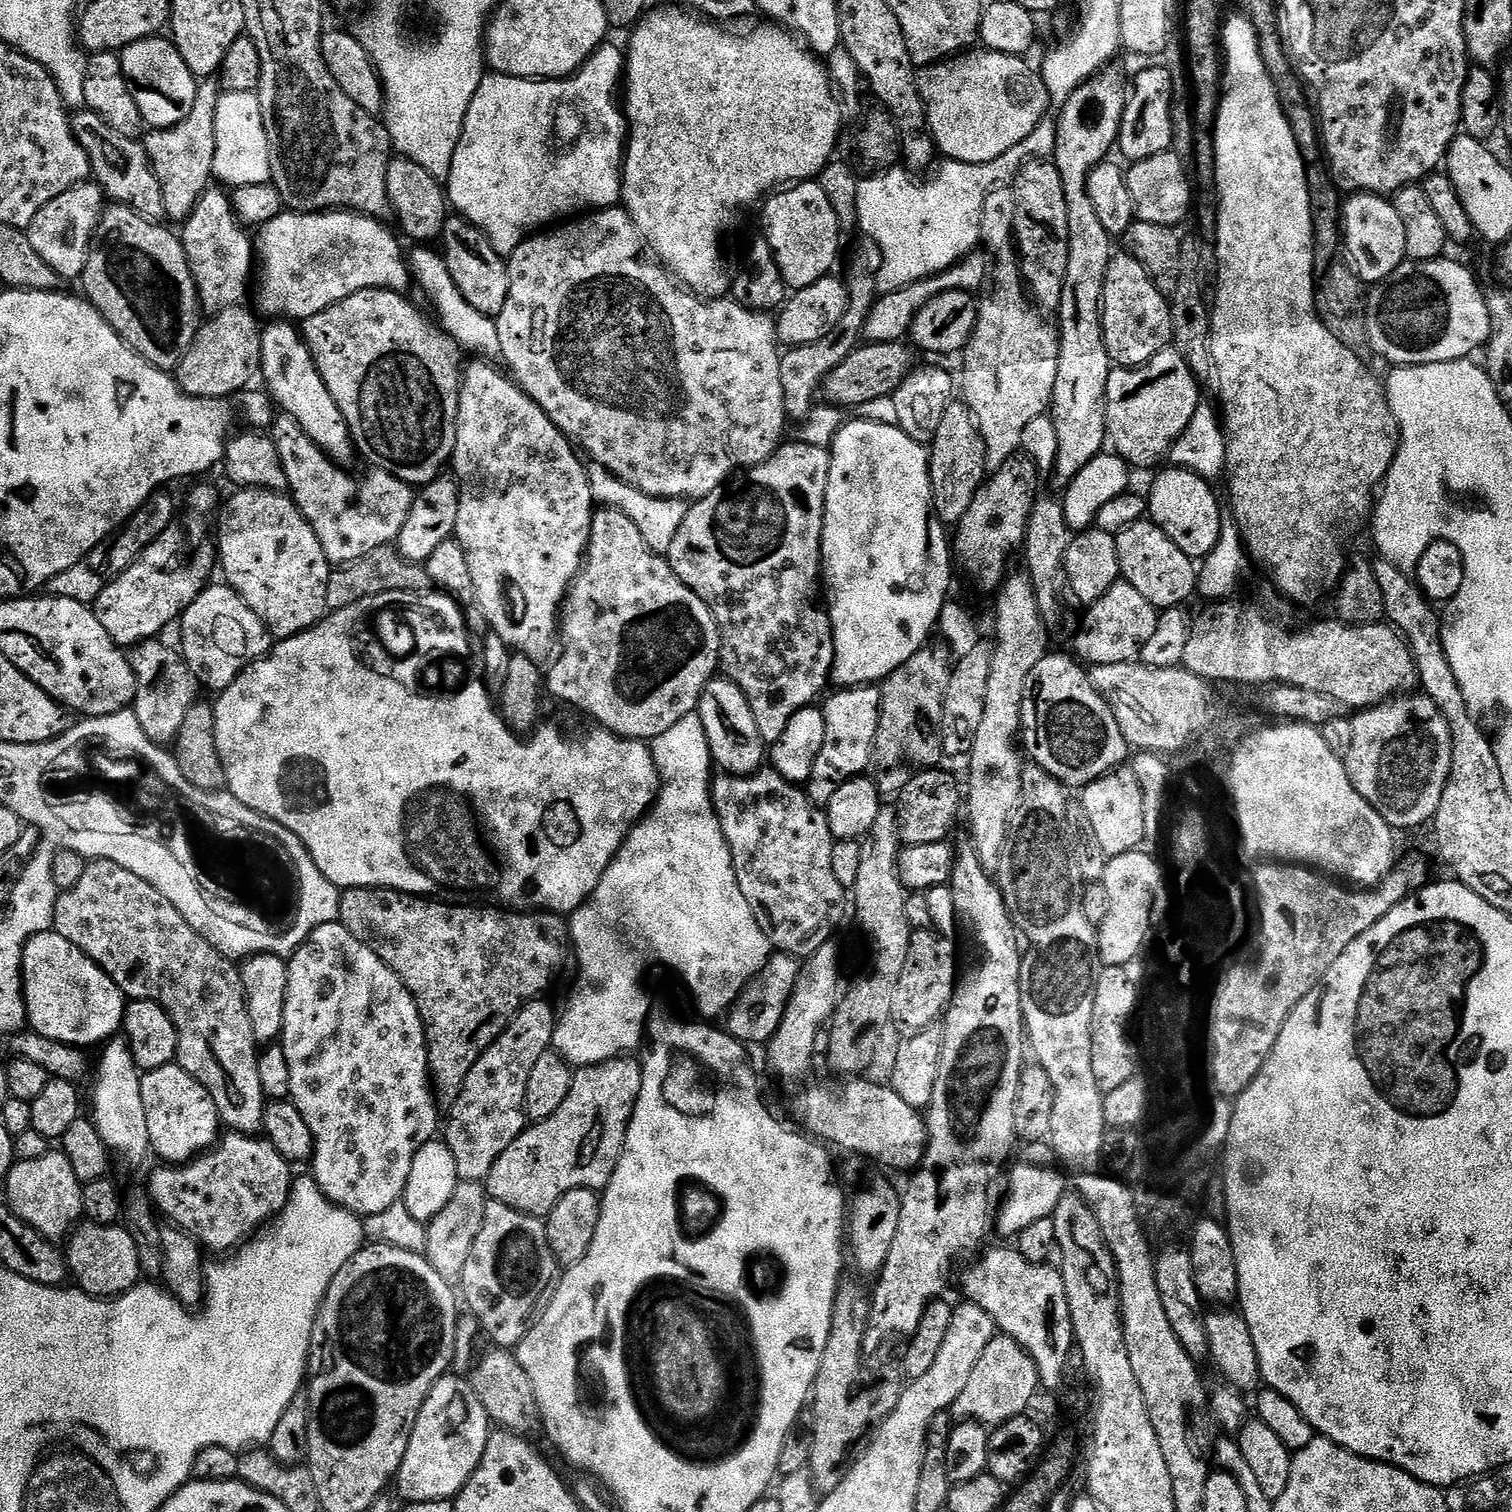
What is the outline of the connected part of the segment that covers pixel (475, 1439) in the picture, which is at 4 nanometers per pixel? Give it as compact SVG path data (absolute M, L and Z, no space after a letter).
M445 1374L428 1391L426 1402L412 1427L406 1458L396 1472L394 1488L400 1491L401 1501L455 1501L457 1494L474 1474L490 1439L490 1421L486 1410L476 1401L467 1379Z

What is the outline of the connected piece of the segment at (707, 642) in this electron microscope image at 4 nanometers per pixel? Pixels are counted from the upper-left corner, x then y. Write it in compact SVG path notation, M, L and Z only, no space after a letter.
M600 506L592 514L590 542L588 551L584 553L584 565L580 567L580 572L573 580L571 588L568 589L568 595L565 596L560 609L558 655L548 666L548 670L546 668L547 695L549 692L554 699L561 700L562 703L569 704L570 707L577 708L588 716L593 716L599 727L613 732L622 740L651 742L657 740L662 734L666 734L666 730L670 730L674 722L682 722L682 718L693 715L699 709L702 690L714 679L720 668L720 631L715 618L712 617L712 611L702 602L702 598L698 598L698 594L690 591L678 578L678 574L674 574L674 570L663 555L652 552L650 546L642 538L641 531L634 526L634 522L616 509Z

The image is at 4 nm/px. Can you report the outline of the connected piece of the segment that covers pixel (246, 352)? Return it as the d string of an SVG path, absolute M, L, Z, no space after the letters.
M244 307L222 310L197 327L190 350L186 350L182 362L174 370L177 386L188 396L195 396L197 400L223 400L232 398L235 392L243 393L251 385L248 383L260 366L262 324L251 307Z

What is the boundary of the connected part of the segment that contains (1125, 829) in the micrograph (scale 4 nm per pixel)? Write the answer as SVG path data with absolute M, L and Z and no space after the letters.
M1121 766L1113 769L1111 774L1085 785L1081 792L1081 804L1093 825L1094 836L1097 837L1105 857L1112 859L1127 852L1135 852L1143 845L1143 794L1131 767Z

